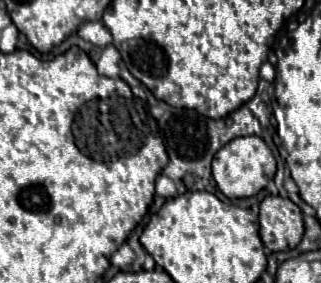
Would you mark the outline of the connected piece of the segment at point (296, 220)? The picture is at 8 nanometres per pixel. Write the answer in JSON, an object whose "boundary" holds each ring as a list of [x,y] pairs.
{"boundary":[[[266,196],[260,204],[260,238],[270,252],[296,248],[304,234],[300,208],[282,196]]]}

